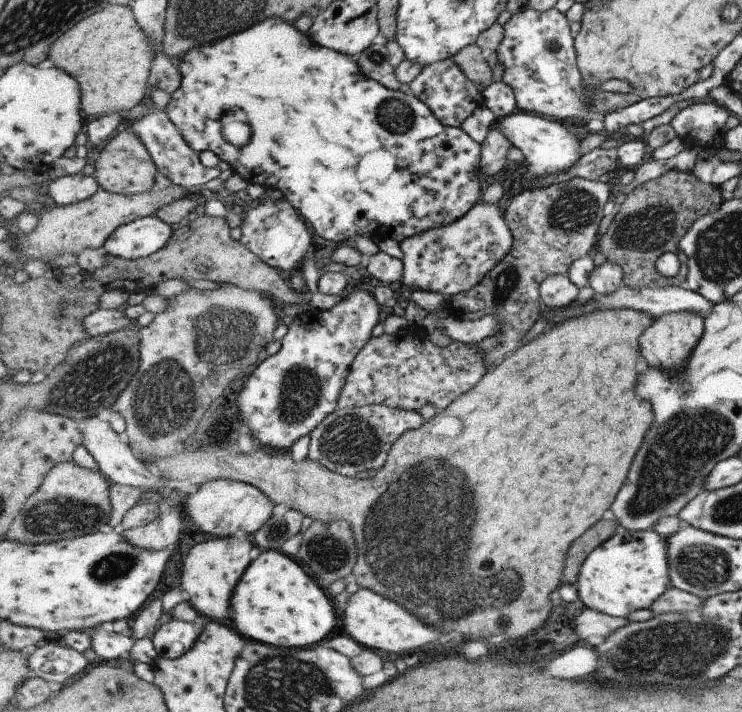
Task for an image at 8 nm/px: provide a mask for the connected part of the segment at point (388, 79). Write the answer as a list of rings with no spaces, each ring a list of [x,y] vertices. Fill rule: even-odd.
[[[378,41],[371,44],[371,47],[357,58],[357,64],[361,66],[361,72],[367,78],[371,78],[393,91],[401,88],[401,82],[395,76],[396,67],[389,62],[389,50],[384,42]]]

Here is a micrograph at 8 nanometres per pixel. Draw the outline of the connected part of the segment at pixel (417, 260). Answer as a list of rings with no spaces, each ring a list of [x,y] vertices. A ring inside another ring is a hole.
[[[498,202],[479,204],[453,224],[431,228],[398,242],[403,252],[403,284],[411,291],[432,291],[445,297],[469,292],[509,255],[514,242],[507,212],[500,210]]]

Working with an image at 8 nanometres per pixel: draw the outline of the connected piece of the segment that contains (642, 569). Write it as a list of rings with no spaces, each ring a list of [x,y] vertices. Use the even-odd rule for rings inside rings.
[[[620,529],[616,536],[607,540],[603,546],[599,546],[587,558],[575,587],[579,600],[589,609],[594,609],[613,617],[625,617],[631,612],[635,612],[635,610],[650,609],[653,606],[653,602],[657,598],[661,598],[671,586],[667,537],[654,532],[654,530],[631,532]]]

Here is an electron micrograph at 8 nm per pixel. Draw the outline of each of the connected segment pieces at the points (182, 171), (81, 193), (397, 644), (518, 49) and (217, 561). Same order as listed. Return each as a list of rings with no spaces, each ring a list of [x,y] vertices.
[[[153,110],[148,115],[145,115],[142,120],[134,121],[125,126],[126,128],[123,131],[127,129],[135,131],[136,135],[142,138],[160,172],[171,180],[173,184],[181,185],[184,189],[199,188],[199,186],[205,186],[207,182],[221,176],[219,168],[209,168],[201,162],[199,153],[195,152],[191,145],[187,144],[186,137],[182,135],[178,125],[170,119],[166,111],[156,112]]]
[[[79,172],[74,175],[64,175],[50,182],[48,192],[56,204],[68,205],[88,199],[100,188],[95,174],[87,175]]]
[[[367,588],[359,589],[350,596],[344,610],[343,629],[344,633],[361,642],[363,646],[396,656],[407,656],[412,652],[425,650],[429,643],[441,636],[439,630],[427,628],[419,618],[401,608],[397,601]]]
[[[525,6],[513,15],[505,28],[505,40],[499,46],[498,62],[505,68],[504,82],[515,90],[518,109],[536,113],[549,118],[579,118],[587,120],[590,113],[601,101],[596,101],[599,93],[627,93],[631,87],[628,83],[613,79],[601,82],[590,88],[583,81],[578,64],[569,20],[557,8],[547,12],[537,12]]]
[[[218,537],[197,543],[183,560],[181,586],[191,604],[207,620],[222,622],[232,618],[231,604],[237,584],[255,560],[255,543],[250,538]]]

